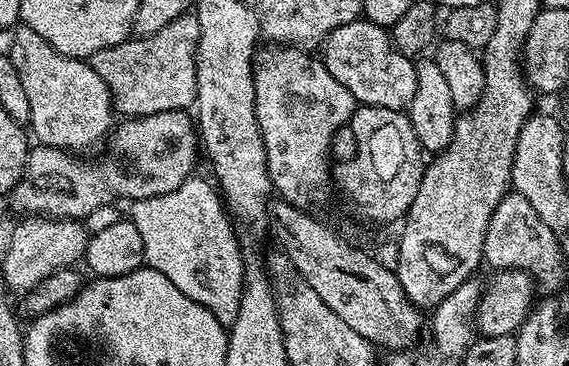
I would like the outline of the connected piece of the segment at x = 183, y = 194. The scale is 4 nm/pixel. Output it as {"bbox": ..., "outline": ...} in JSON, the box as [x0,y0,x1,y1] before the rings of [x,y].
{"bbox":[128,174,242,326],"outline":[[[194,174],[168,194],[133,201],[134,209],[128,216],[144,238],[146,264],[160,270],[176,290],[188,294],[192,302],[200,302],[220,323],[229,326],[240,310],[242,249],[221,195],[207,180]]]}

